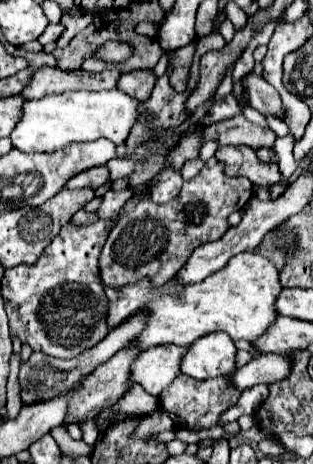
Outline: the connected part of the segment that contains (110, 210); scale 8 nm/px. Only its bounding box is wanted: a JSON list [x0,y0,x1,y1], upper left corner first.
[97,189,133,221]

